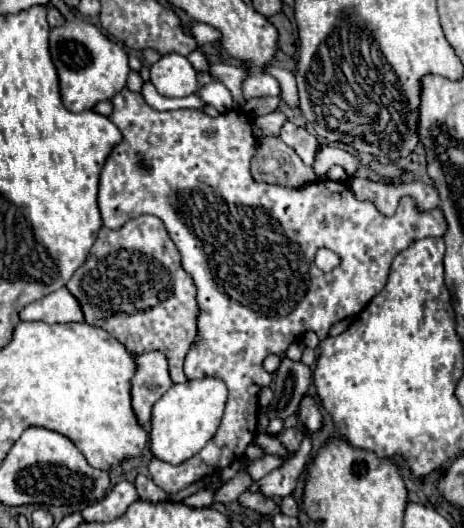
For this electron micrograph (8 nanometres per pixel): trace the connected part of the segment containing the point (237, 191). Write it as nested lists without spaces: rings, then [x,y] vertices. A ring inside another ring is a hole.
[[[129,88],[117,92],[111,104],[113,112],[109,120],[121,130],[123,140],[111,150],[101,170],[99,210],[103,226],[119,230],[127,220],[139,214],[157,216],[169,230],[171,240],[181,252],[183,270],[193,278],[197,288],[201,314],[197,318],[197,338],[185,358],[187,382],[173,384],[153,406],[149,430],[149,450],[153,454],[149,466],[151,478],[167,494],[177,494],[189,484],[239,460],[245,448],[255,440],[259,392],[271,384],[263,360],[269,354],[283,354],[289,344],[299,340],[307,330],[315,330],[319,340],[325,340],[333,324],[357,316],[371,298],[383,290],[393,258],[419,238],[443,236],[447,232],[447,222],[441,208],[435,208],[435,214],[431,210],[421,212],[411,196],[401,198],[395,216],[381,216],[371,202],[355,200],[347,184],[333,180],[313,182],[297,190],[257,184],[249,172],[257,138],[253,136],[249,116],[243,112],[231,110],[217,118],[201,110],[159,112],[153,110],[141,94]],[[319,248],[329,248],[341,258],[341,264],[329,274],[321,272],[313,262]]]

